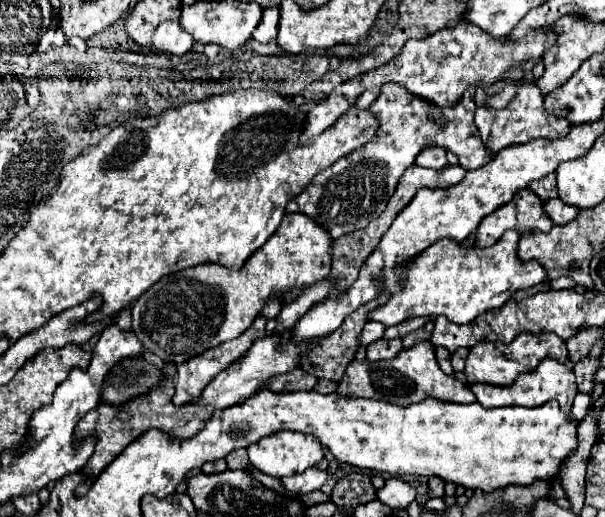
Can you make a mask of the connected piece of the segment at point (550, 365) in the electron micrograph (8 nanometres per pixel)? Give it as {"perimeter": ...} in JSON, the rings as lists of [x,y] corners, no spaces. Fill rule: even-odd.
{"perimeter":[[[543,360],[543,364],[535,368],[535,372],[527,372],[525,376],[519,376],[519,380],[515,380],[515,384],[511,386],[499,388],[499,386],[489,386],[489,384],[471,384],[469,388],[477,396],[477,402],[483,408],[501,408],[501,406],[533,408],[533,406],[543,406],[549,400],[557,400],[563,412],[569,412],[573,406],[573,398],[577,394],[575,374],[565,364],[555,362],[555,360]]]}

